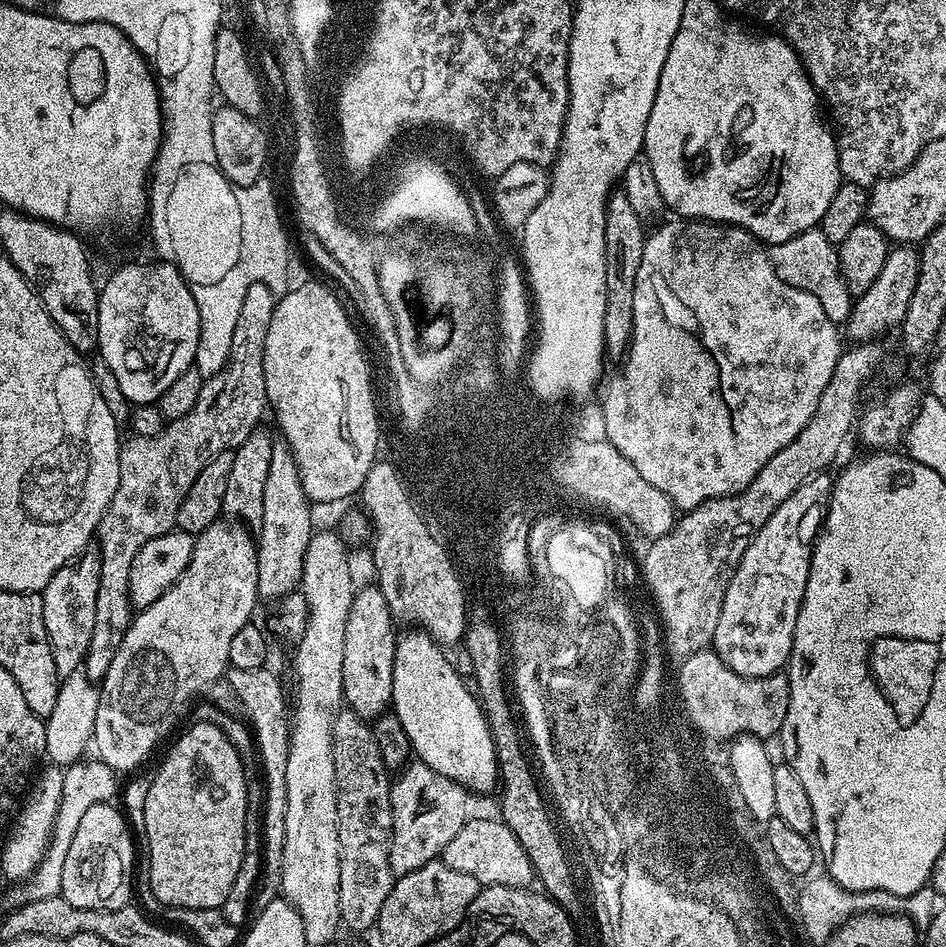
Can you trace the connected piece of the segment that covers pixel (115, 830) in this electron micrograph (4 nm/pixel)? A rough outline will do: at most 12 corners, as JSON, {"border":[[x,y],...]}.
{"border":[[115,803],[74,833],[59,895],[118,910],[132,896],[134,841]]}

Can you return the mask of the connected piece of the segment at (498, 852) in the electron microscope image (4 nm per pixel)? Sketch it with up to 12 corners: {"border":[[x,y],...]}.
{"border":[[469,818],[446,842],[450,870],[528,888],[530,858],[499,818]]}

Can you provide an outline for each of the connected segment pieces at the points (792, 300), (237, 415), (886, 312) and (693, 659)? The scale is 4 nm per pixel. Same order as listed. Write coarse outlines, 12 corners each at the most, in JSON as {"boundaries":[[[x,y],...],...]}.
{"boundaries":[[[734,224],[644,241],[609,442],[740,492],[842,351]],[[250,286],[230,358],[154,438],[121,443],[98,529],[102,621],[131,621],[134,554],[176,528],[210,458],[268,408],[278,296]],[[889,251],[882,274],[855,297],[846,321],[852,342],[903,325],[920,253]],[[683,657],[679,703],[719,742],[779,733],[788,678]]]}

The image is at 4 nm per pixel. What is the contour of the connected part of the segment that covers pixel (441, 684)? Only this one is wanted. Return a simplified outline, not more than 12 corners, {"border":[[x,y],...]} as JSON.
{"border":[[427,632],[399,637],[391,711],[421,764],[497,787],[480,701]]}

